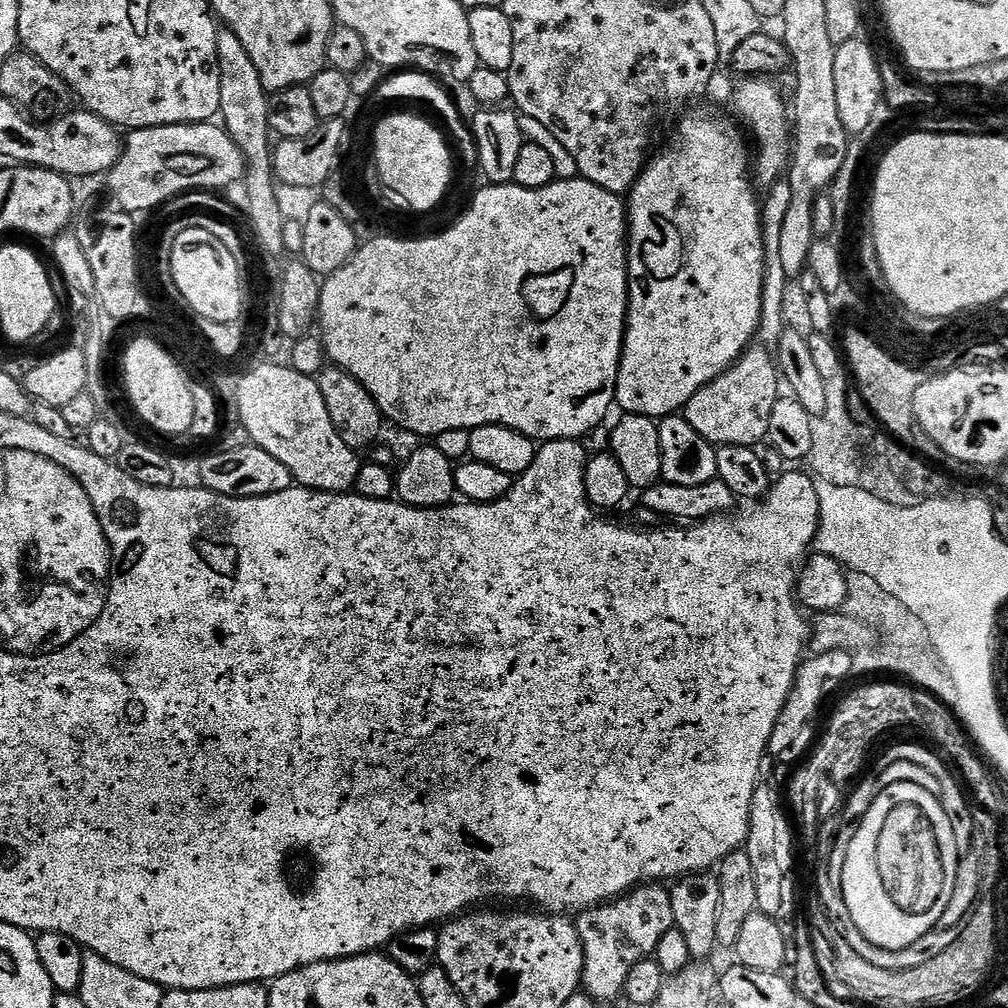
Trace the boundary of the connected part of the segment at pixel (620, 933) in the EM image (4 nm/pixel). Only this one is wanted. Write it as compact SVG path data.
M660 882L641 884L640 887L625 892L623 896L616 897L615 900L587 909L583 914L575 917L574 923L580 935L582 950L584 951L583 991L587 992L597 1002L616 999L619 1001L630 970L638 962L651 957L656 951L658 942L662 942L662 934L666 934L674 927L672 893Z

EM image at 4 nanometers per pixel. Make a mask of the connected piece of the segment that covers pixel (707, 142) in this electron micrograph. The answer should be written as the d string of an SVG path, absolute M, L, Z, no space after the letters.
M692 112L689 116L681 115L679 117L680 125L676 128L676 137L672 140L672 145L665 152L660 152L651 157L645 163L644 168L640 171L640 176L636 183L632 185L632 191L626 196L626 211L628 214L628 321L624 327L624 349L622 350L622 358L620 359L620 369L618 370L618 382L616 383L616 404L624 407L625 413L634 416L651 416L653 418L663 418L679 413L686 406L686 402L690 402L690 398L694 398L694 394L698 394L698 390L702 390L702 386L706 386L710 382L714 382L714 378L721 376L728 368L739 360L744 351L757 339L760 330L760 315L762 314L762 286L764 285L764 225L762 223L762 200L758 195L756 197L757 185L754 183L753 177L750 175L750 144L746 139L745 133L731 119L719 120L716 116L703 116L700 112Z

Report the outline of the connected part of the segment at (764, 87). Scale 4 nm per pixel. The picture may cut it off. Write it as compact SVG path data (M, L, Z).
M754 76L741 79L739 83L736 93L732 96L732 108L737 116L735 119L747 129L750 136L750 131L752 131L755 179L761 185L764 183L764 186L771 186L785 175L790 163L790 108L785 97L784 100L780 97L775 79L767 76Z

